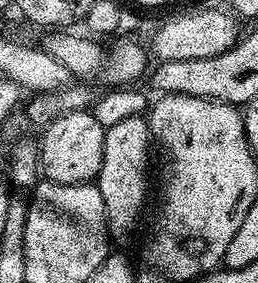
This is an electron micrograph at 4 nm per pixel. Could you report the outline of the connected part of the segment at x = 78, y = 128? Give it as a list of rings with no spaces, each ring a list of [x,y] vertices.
[[[91,110],[83,112],[63,112],[54,122],[50,122],[48,127],[43,129],[39,137],[38,147],[40,150],[40,167],[44,180],[53,180],[56,184],[87,184],[95,181],[102,166],[102,146],[104,145],[104,127],[94,118]]]

